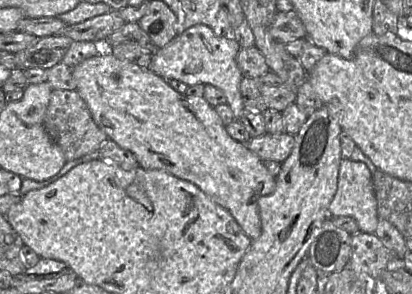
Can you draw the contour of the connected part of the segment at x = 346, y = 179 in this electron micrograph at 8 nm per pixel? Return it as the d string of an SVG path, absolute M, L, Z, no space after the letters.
M341 159L336 193L328 208L330 217L350 216L354 218L361 232L375 234L378 224L377 200L372 175L365 163Z

